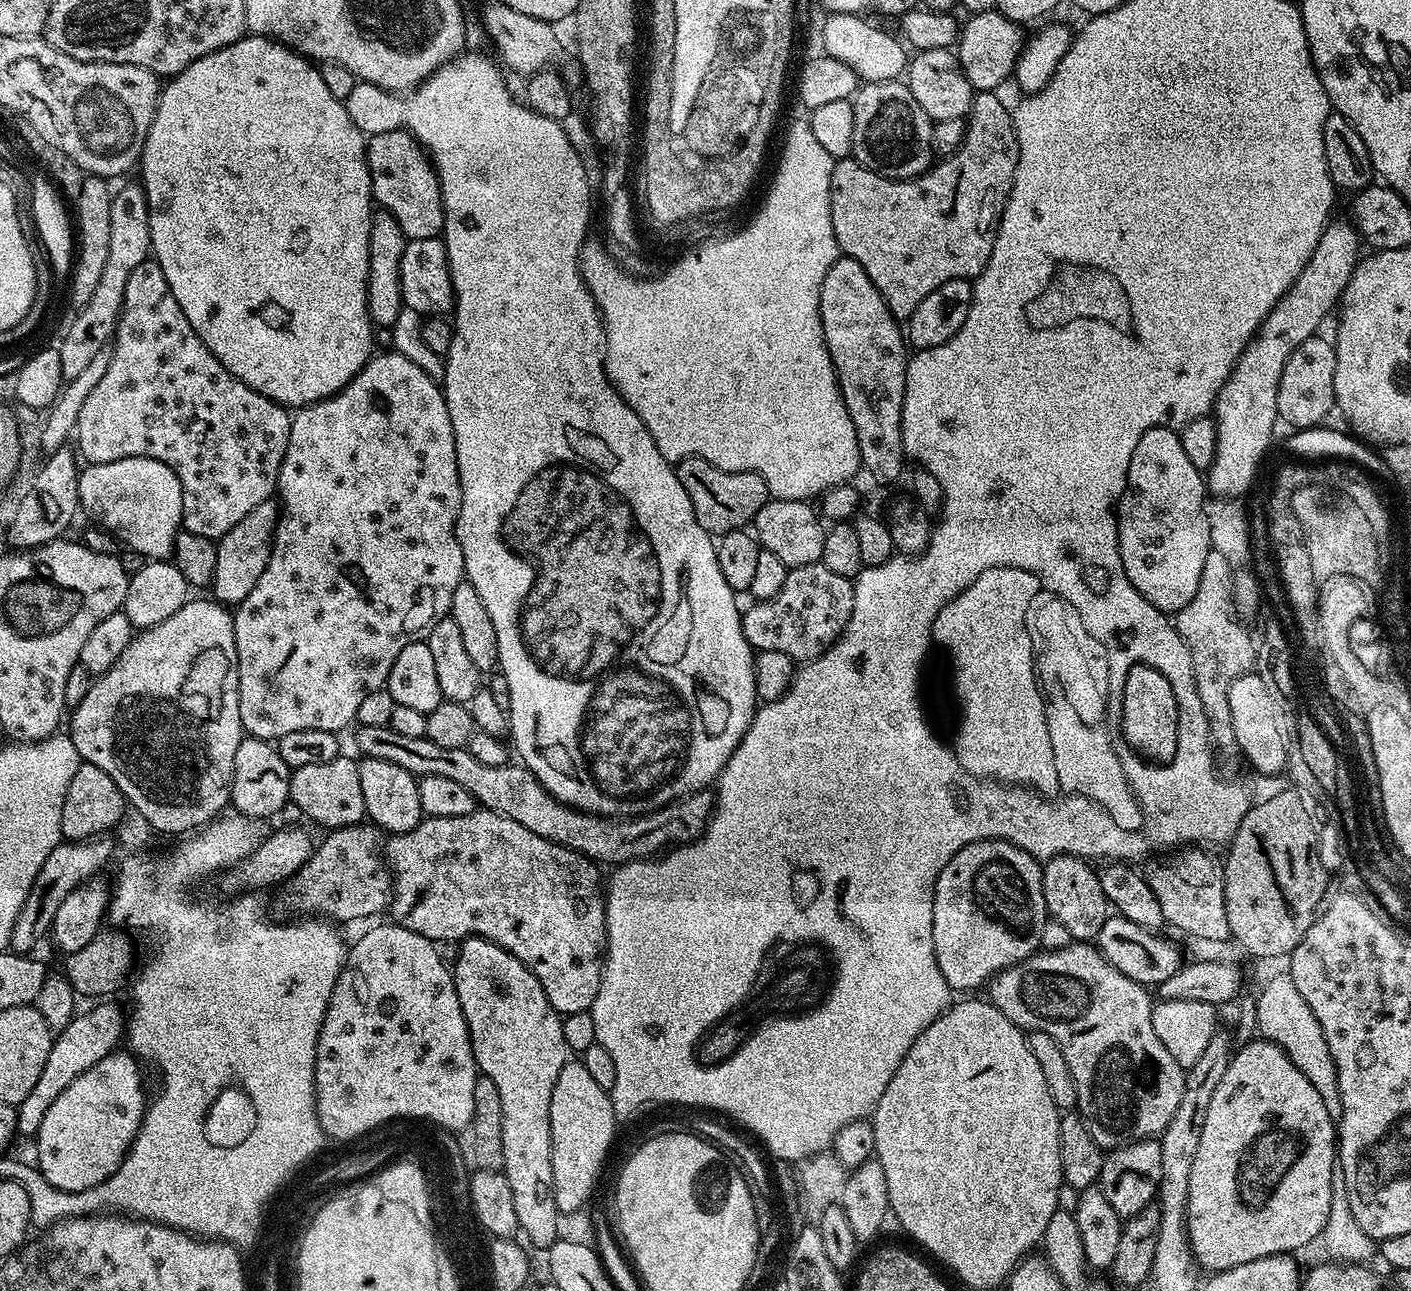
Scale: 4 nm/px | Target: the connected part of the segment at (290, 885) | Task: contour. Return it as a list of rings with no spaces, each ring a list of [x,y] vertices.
[[[361,822],[354,826],[346,826],[345,828],[334,828],[327,833],[328,836],[324,841],[317,843],[312,850],[312,856],[304,865],[297,870],[290,879],[284,881],[280,892],[276,896],[276,908],[280,912],[296,912],[292,914],[303,914],[308,918],[323,918],[329,922],[341,922],[340,920],[364,920],[367,916],[376,916],[380,911],[389,907],[392,899],[392,893],[394,891],[394,877],[391,872],[388,871],[387,863],[382,855],[382,832],[377,828],[375,824],[371,822]]]

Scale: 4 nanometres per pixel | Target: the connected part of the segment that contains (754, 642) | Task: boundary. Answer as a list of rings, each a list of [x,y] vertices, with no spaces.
[[[822,562],[789,568],[782,590],[769,600],[749,603],[740,621],[746,642],[756,652],[779,650],[794,662],[807,662],[820,656],[844,633],[854,610],[853,581],[834,574]]]

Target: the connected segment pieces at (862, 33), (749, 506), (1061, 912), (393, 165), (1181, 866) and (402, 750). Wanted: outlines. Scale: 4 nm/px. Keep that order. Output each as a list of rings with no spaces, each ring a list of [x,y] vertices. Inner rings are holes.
[[[836,12],[831,13],[828,17],[828,20],[825,22],[822,28],[822,40],[824,42],[823,51],[834,58],[838,58],[839,61],[845,62],[846,65],[850,66],[852,70],[856,72],[857,77],[864,81],[865,83],[876,83],[878,81],[892,81],[899,79],[906,71],[907,71],[907,61],[908,61],[908,53],[906,54],[904,48],[905,45],[897,38],[897,40],[886,31],[870,24],[865,17],[858,15],[857,13],[850,13],[850,12]]]
[[[697,456],[679,461],[675,469],[678,482],[682,482],[690,497],[690,506],[694,506],[698,526],[713,538],[747,529],[755,521],[758,510],[770,499],[766,482],[757,472],[727,472]]]
[[[1055,856],[1042,864],[1042,894],[1046,898],[1048,915],[1070,930],[1073,941],[1092,942],[1102,930],[1102,922],[1110,915],[1106,894],[1102,894],[1100,873],[1083,856]]]
[[[386,130],[367,137],[366,151],[373,201],[402,226],[405,241],[440,236],[444,230],[442,190],[423,146],[409,132]]]
[[[1190,846],[1181,849],[1180,856],[1170,864],[1156,869],[1147,879],[1158,898],[1165,923],[1198,939],[1208,942],[1228,940],[1230,930],[1225,906],[1224,866],[1205,849]]]
[[[387,726],[357,727],[355,731],[361,757],[369,756],[394,762],[394,766],[402,766],[402,770],[417,778],[430,774],[450,778],[453,782],[458,782],[458,786],[468,790],[481,809],[514,818],[514,822],[522,822],[522,826],[538,834],[538,838],[546,838],[550,842],[580,852],[586,859],[600,866],[619,866],[632,860],[646,860],[663,853],[669,846],[690,844],[704,833],[704,827],[708,825],[708,819],[714,811],[713,793],[701,790],[677,800],[675,804],[656,808],[642,816],[620,819],[594,816],[590,812],[582,812],[579,808],[571,808],[555,800],[542,786],[542,782],[538,782],[533,772],[519,763],[482,766],[482,762],[478,762],[478,758],[474,758],[474,754],[470,754],[467,748],[450,750],[447,746],[430,742],[427,736],[405,738],[403,734],[398,734]]]

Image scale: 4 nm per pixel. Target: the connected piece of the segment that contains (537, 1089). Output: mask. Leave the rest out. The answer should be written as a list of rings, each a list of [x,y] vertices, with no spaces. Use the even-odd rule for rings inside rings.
[[[470,936],[459,941],[456,952],[456,965],[451,965],[452,981],[456,987],[458,994],[458,1002],[462,1006],[462,1014],[466,1018],[466,1026],[468,1027],[468,1036],[472,1039],[472,1053],[476,1059],[477,1069],[483,1075],[490,1078],[490,1082],[494,1082],[494,1086],[498,1086],[498,1098],[502,1098],[502,1154],[504,1155],[504,1167],[502,1173],[509,1180],[510,1191],[514,1196],[514,1213],[517,1215],[517,1222],[522,1232],[528,1235],[528,1240],[532,1244],[537,1244],[541,1250],[547,1249],[556,1243],[558,1233],[556,1233],[556,1219],[558,1213],[556,1211],[556,1191],[554,1190],[554,1178],[552,1177],[552,1139],[550,1138],[550,1098],[554,1094],[554,1082],[558,1082],[558,1074],[562,1070],[562,1066],[568,1063],[570,1059],[570,1049],[566,1046],[566,1038],[562,1038],[562,1016],[554,1010],[554,1006],[550,1006],[550,1002],[546,998],[546,990],[542,990],[542,986],[538,982],[538,978],[534,978],[534,974],[530,974],[530,970],[522,962],[518,962],[518,958],[514,958],[514,954],[510,954],[502,946],[492,944],[488,940],[483,940],[480,936]]]

